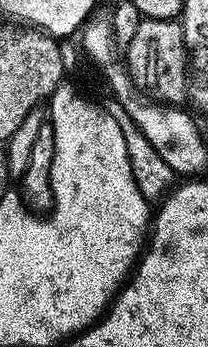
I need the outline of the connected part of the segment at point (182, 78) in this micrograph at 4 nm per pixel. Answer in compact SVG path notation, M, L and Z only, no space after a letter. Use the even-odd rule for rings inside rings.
M147 18L140 22L128 47L128 59L126 57L131 78L140 89L152 93L155 100L165 104L185 104L189 98L190 52L184 41L181 22Z

